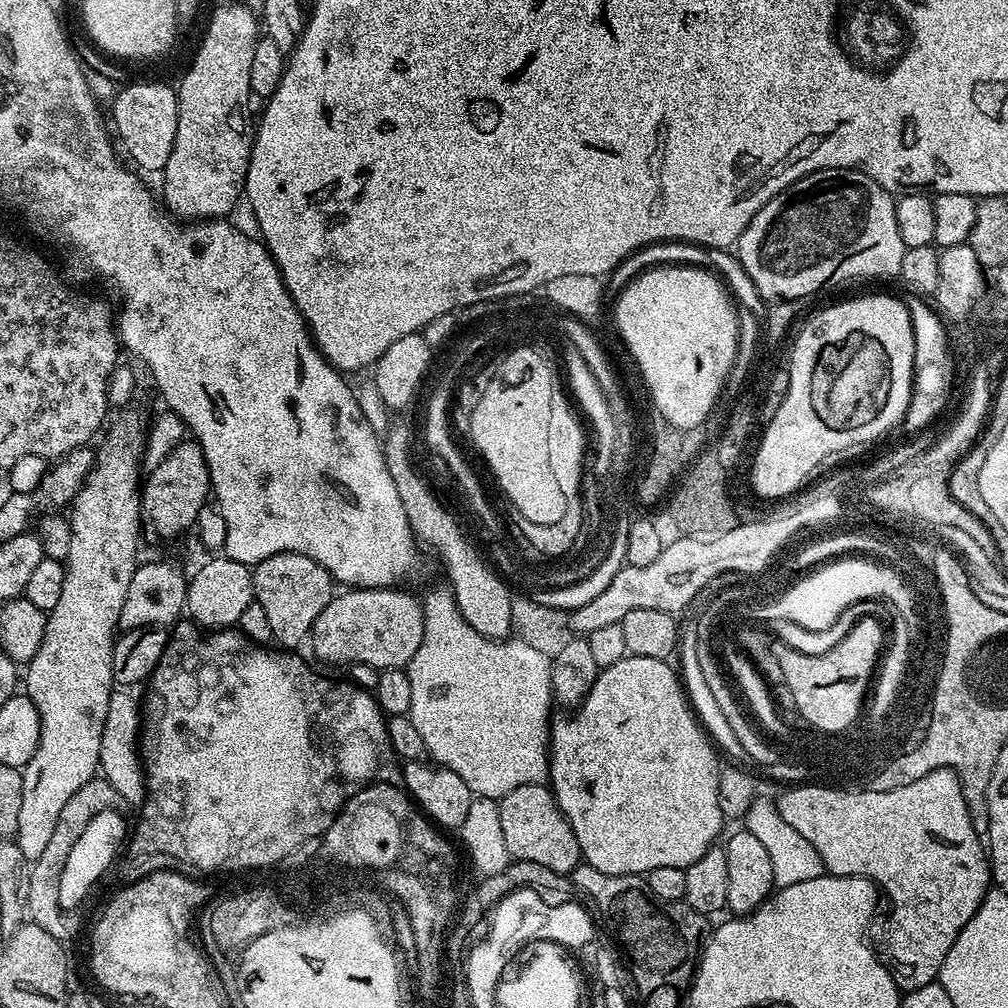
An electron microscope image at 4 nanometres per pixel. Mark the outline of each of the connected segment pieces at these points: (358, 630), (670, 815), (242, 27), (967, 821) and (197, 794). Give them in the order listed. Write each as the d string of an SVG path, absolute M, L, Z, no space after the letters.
M399 587L391 588L352 588L344 593L333 595L332 601L318 614L312 627L310 645L312 652L320 660L328 664L365 664L377 670L385 668L404 668L410 658L414 658L414 650L422 644L424 633L424 610L419 599L416 600L408 592L399 592Z
M626 655L618 662L614 662L609 668L602 668L599 676L596 677L594 686L584 695L584 699L580 701L575 709L576 717L572 716L556 716L553 715L550 720L550 731L548 733L548 779L547 783L552 789L554 798L558 802L558 806L562 810L564 817L570 822L570 826L574 830L574 838L578 838L578 846L580 847L580 855L583 863L594 866L594 870L602 870L602 874L607 876L638 876L647 874L650 870L654 870L658 866L678 866L679 868L689 868L694 862L698 862L698 858L702 858L702 854L706 854L706 850L710 850L717 843L716 835L720 832L720 827L726 824L722 810L720 809L720 769L721 761L716 761L718 757L717 749L714 747L708 733L701 727L700 720L697 719L696 713L689 704L688 698L685 695L685 687L678 675L677 669L671 668L671 663L668 660L659 660L658 658L642 658L641 656Z
M236 2L236 4L224 4L221 8L216 8L212 12L212 17L208 20L208 29L204 32L204 37L200 40L200 45L196 48L196 57L192 60L192 65L188 68L188 73L185 74L184 77L181 78L180 84L178 83L178 91L176 93L176 101L178 102L178 134L174 134L174 150L170 150L170 158L166 162L166 166L164 167L164 171L162 173L162 179L164 179L164 200L162 196L162 204L165 209L173 217L179 218L184 222L207 222L209 220L214 220L217 218L227 217L229 214L228 211L231 210L232 207L235 206L236 203L241 203L242 197L244 196L244 183L246 182L246 178L248 177L248 163L250 162L250 154L252 153L252 138L253 133L251 131L244 132L244 107L247 106L248 100L251 101L253 99L252 87L250 86L250 66L254 66L254 50L256 49L256 42L258 39L258 18L257 15L253 12L253 9L248 8L242 2Z
M939 768L910 786L882 788L878 792L849 791L847 788L804 782L789 787L774 803L782 819L794 826L818 854L830 876L865 876L888 891L892 913L884 928L884 941L878 944L878 955L896 980L897 988L913 992L933 983L939 977L942 962L958 934L980 909L983 896L993 883L990 857L981 833L974 830L960 779L948 768Z
M185 622L177 623L175 627L171 629L166 650L162 654L158 666L152 671L152 675L148 677L146 687L143 689L145 692L144 700L142 696L142 727L140 729L138 747L140 749L140 758L144 766L146 787L144 790L144 802L139 805L138 808L140 816L138 816L138 819L135 821L135 825L140 828L140 836L132 836L136 839L136 848L140 848L140 852L143 854L144 848L160 848L157 857L169 857L172 860L188 859L194 867L201 868L204 872L228 872L231 868L264 868L267 864L276 864L283 858L283 856L293 855L293 853L297 851L296 840L302 840L305 844L308 844L324 834L327 828L332 824L332 820L339 815L340 809L343 808L344 804L349 800L349 793L344 793L344 787L346 787L347 784L364 786L377 779L376 771L379 770L380 763L384 760L384 755L389 755L390 752L388 746L388 725L386 723L386 717L384 713L380 711L380 706L376 702L376 697L371 691L365 690L351 682L339 684L338 681L331 680L328 676L319 676L318 673L311 672L311 670L304 665L303 658L296 656L300 654L297 654L295 651L276 650L280 652L271 652L271 647L249 639L248 636L240 630L212 630L207 632L195 622L187 622L188 624L184 623Z

